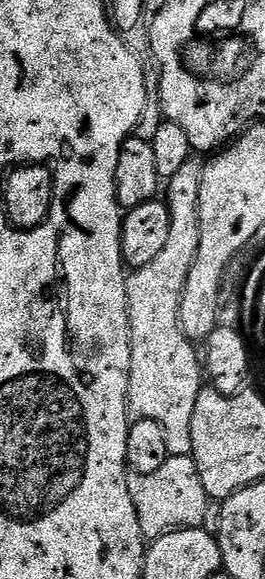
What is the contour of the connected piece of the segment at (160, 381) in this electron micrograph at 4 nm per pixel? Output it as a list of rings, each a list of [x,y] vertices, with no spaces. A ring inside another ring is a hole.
[[[190,161],[187,165],[183,165],[183,169],[179,169],[179,173],[175,173],[173,179],[168,180],[167,191],[169,187],[169,196],[167,202],[169,204],[169,216],[171,217],[171,237],[167,237],[167,246],[163,248],[163,253],[159,253],[159,257],[155,261],[151,261],[151,265],[136,268],[126,278],[127,285],[127,301],[129,302],[129,328],[131,329],[131,369],[129,370],[129,414],[130,418],[137,422],[139,420],[154,420],[156,423],[163,424],[168,437],[168,445],[170,454],[175,457],[187,457],[192,454],[193,445],[191,443],[191,420],[195,409],[195,401],[199,397],[203,386],[203,363],[199,358],[199,351],[195,348],[194,340],[187,338],[181,328],[181,318],[179,317],[179,309],[181,308],[181,298],[185,292],[187,279],[191,273],[191,269],[195,265],[195,259],[199,253],[199,241],[201,240],[201,222],[199,221],[199,191],[201,189],[201,172],[202,164],[197,161]]]

